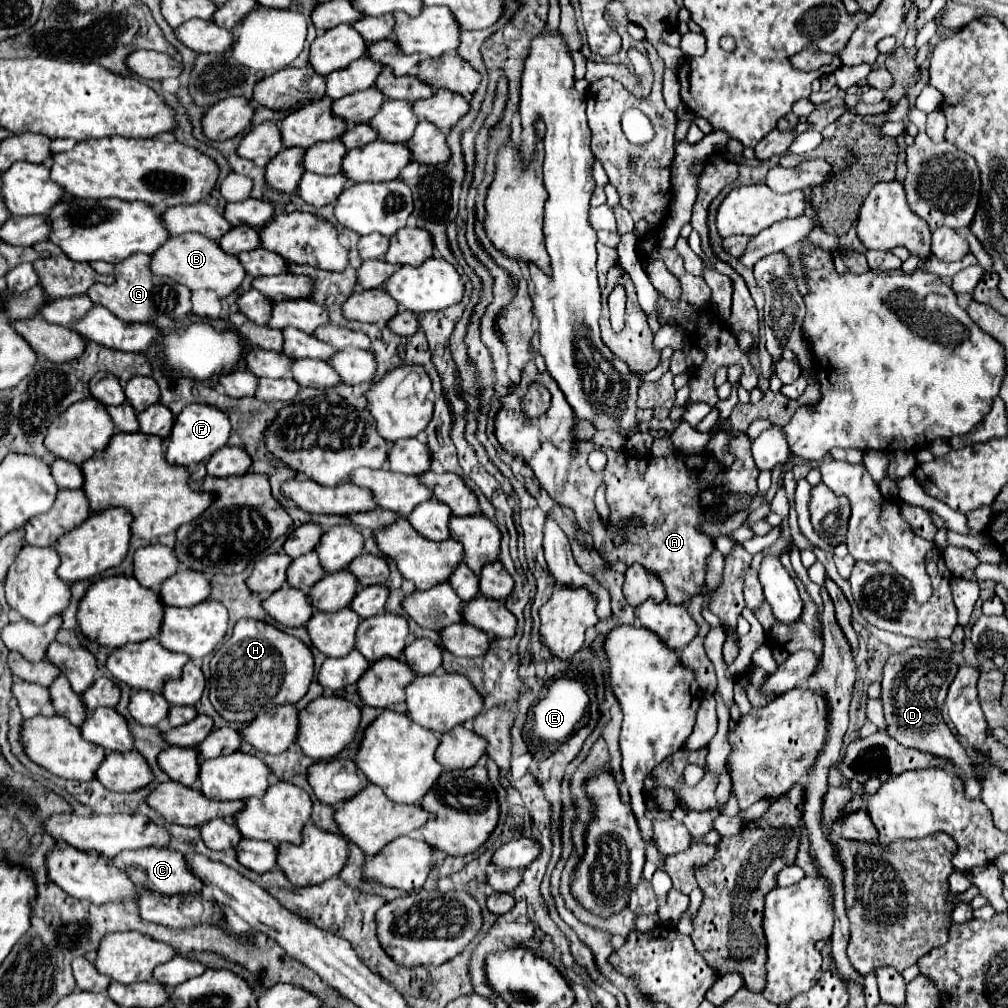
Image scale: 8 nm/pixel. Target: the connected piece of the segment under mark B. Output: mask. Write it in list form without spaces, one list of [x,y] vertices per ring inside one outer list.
[[[182,233],[170,237],[164,245],[160,245],[160,249],[152,253],[150,271],[154,275],[170,277],[180,285],[186,285],[190,291],[198,291],[198,289],[216,291],[220,299],[234,293],[246,275],[236,255],[224,253],[216,241],[200,237],[198,233]]]

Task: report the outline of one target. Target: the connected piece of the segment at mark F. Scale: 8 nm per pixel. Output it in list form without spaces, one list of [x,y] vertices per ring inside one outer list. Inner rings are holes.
[[[192,403],[174,421],[172,433],[166,441],[166,451],[164,451],[166,461],[170,465],[178,465],[178,467],[190,467],[190,465],[208,461],[208,457],[214,451],[218,451],[220,447],[226,445],[228,435],[230,435],[230,421],[228,421],[228,417],[224,417],[224,413],[216,411],[216,407],[210,407],[210,405]]]

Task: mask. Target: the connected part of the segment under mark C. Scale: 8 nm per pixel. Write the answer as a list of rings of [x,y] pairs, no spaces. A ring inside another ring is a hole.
[[[148,847],[148,849],[138,849],[138,851],[124,851],[124,853],[118,853],[116,857],[112,857],[110,861],[116,869],[126,873],[134,885],[140,885],[140,889],[160,891],[166,895],[198,893],[202,889],[202,883],[196,881],[196,877],[192,877],[190,869],[186,869],[184,855],[180,851],[174,851],[174,849]]]

